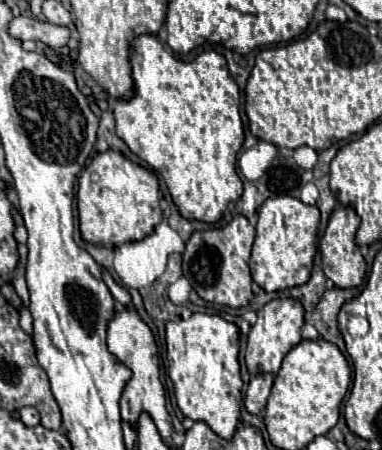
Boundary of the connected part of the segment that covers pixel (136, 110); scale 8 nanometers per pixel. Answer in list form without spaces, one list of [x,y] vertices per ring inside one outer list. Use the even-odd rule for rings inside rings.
[[[143,34],[143,36],[137,36],[135,42],[133,42],[133,56],[131,56],[131,68],[133,68],[133,80],[135,80],[135,96],[133,100],[115,100],[113,102],[113,114],[115,114],[115,122],[117,122],[117,136],[125,140],[125,144],[131,148],[133,154],[137,154],[143,162],[147,162],[153,170],[157,170],[167,188],[169,188],[169,194],[175,202],[175,206],[179,208],[179,214],[187,220],[199,220],[199,222],[207,222],[207,224],[215,224],[221,220],[223,212],[227,210],[227,206],[231,202],[237,202],[239,196],[243,194],[243,182],[237,174],[237,152],[239,148],[243,146],[243,122],[241,122],[241,114],[239,114],[239,88],[235,84],[235,80],[231,78],[229,70],[227,70],[227,62],[221,54],[217,54],[215,50],[207,50],[207,52],[201,52],[193,62],[181,62],[177,60],[169,50],[163,48],[163,44],[157,40],[157,36],[151,36],[151,34]]]

